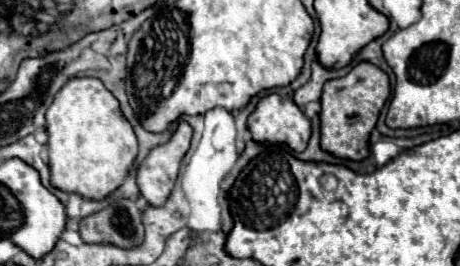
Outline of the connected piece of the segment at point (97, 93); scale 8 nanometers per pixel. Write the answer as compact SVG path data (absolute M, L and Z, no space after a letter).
M93 77L69 79L55 95L55 101L47 109L47 133L51 185L85 199L103 201L117 191L137 159L133 127L123 117L119 101Z

